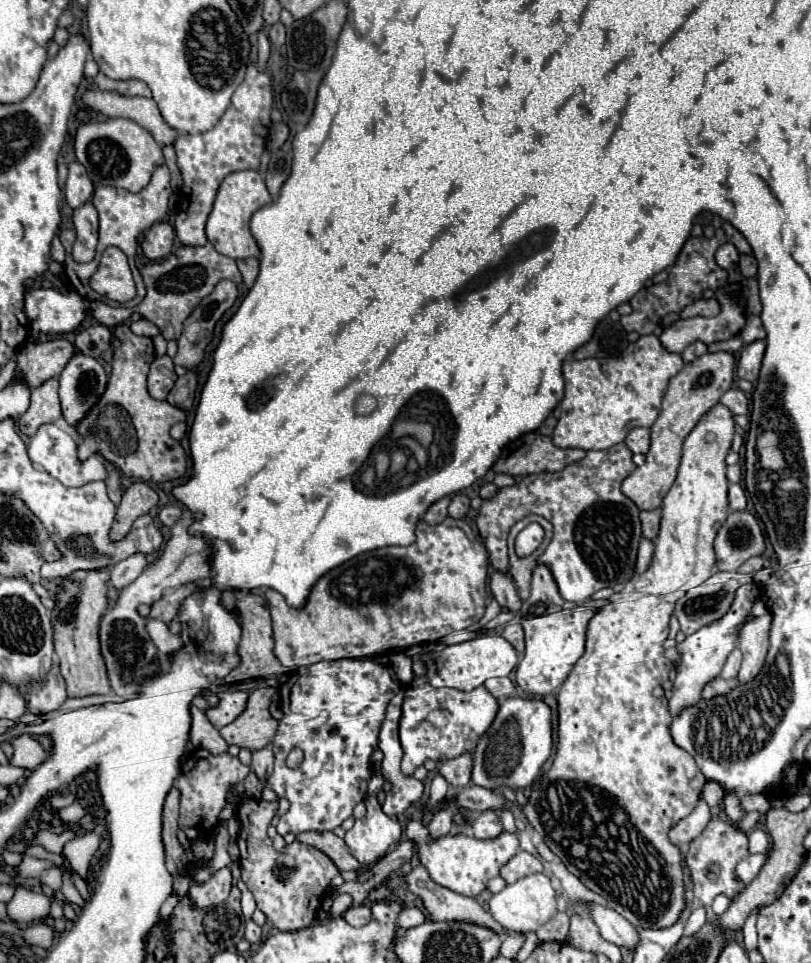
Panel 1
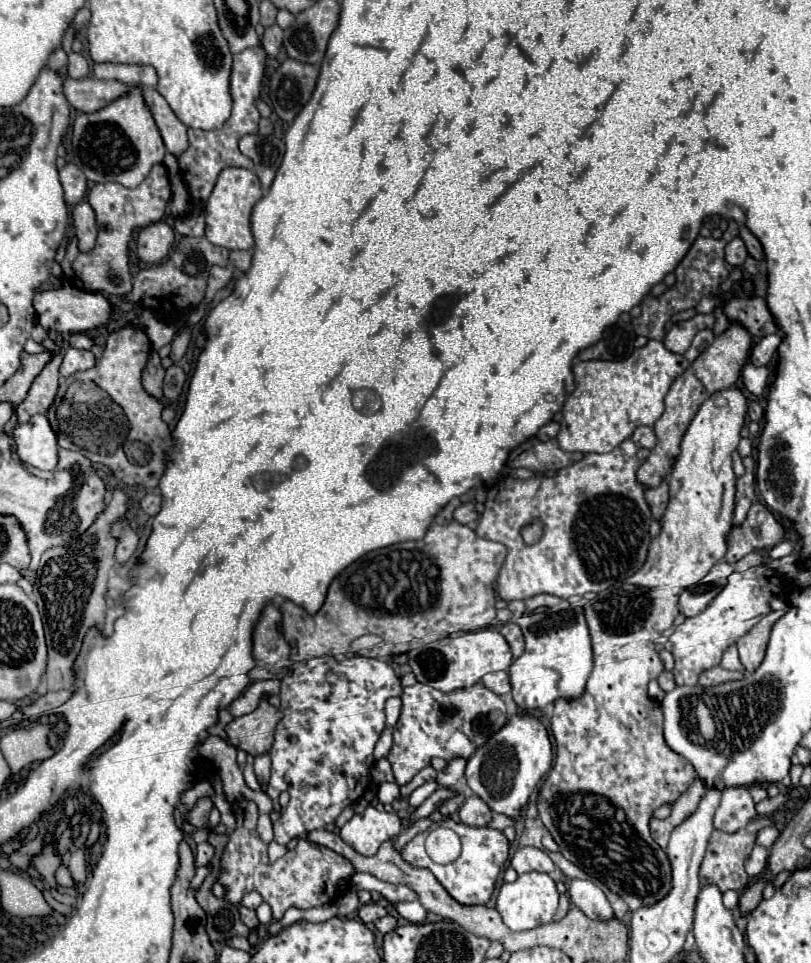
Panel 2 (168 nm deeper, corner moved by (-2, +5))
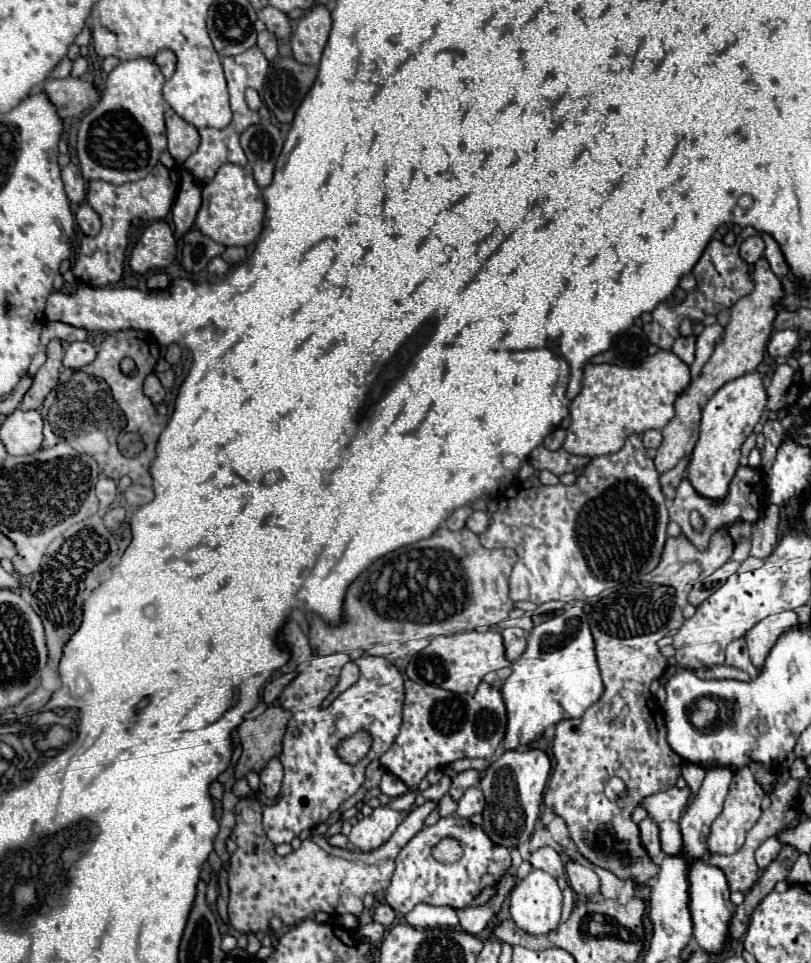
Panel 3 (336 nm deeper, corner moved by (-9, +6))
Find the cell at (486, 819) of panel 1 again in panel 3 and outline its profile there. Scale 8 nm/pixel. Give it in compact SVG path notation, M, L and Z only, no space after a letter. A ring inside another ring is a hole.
M470 787L470 789L466 789L466 793L458 799L458 809L456 809L456 813L458 813L458 817L468 819L468 817L472 817L472 815L476 815L476 813L482 813L482 809L484 809L482 791L480 791L478 787Z

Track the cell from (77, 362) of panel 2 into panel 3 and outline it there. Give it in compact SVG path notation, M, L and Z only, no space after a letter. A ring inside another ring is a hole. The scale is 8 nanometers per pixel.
M76 341L64 353L64 367L82 369L84 365L92 363L94 357L96 357L96 349L88 341L82 341L82 343Z

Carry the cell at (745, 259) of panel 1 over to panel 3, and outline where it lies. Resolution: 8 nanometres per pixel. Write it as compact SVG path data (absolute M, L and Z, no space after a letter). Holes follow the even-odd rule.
M762 257L758 259L758 263L754 265L754 291L746 297L742 297L734 307L732 307L732 317L730 323L726 325L726 335L722 339L720 345L716 345L712 357L708 359L708 363L702 367L702 373L698 379L694 379L690 383L690 387L676 399L674 409L676 415L674 419L662 429L662 445L658 447L658 455L654 459L658 473L670 471L672 467L676 467L676 463L686 457L688 453L692 453L696 441L698 441L698 433L700 433L700 415L704 405L710 401L710 397L728 381L752 373L756 371L756 367L762 363L764 353L766 353L766 345L768 339L772 335L772 323L776 319L776 307L782 303L784 299L784 291L782 291L782 283L780 279L772 273L768 261Z

